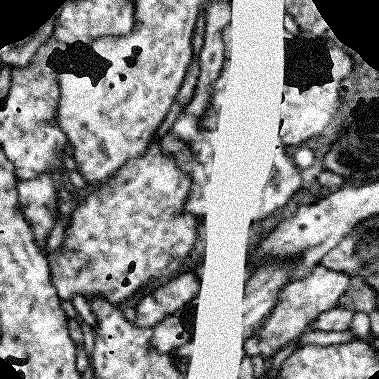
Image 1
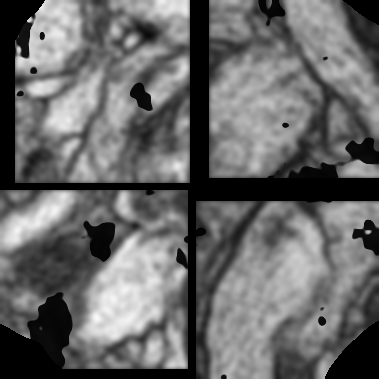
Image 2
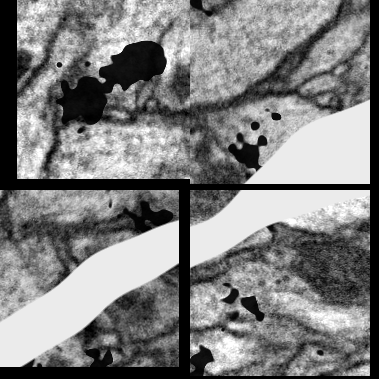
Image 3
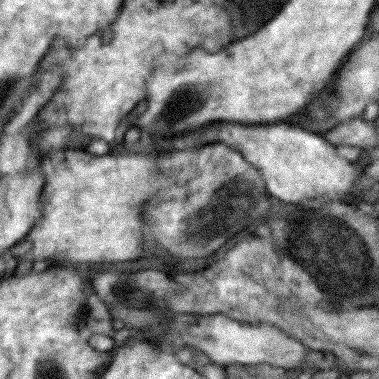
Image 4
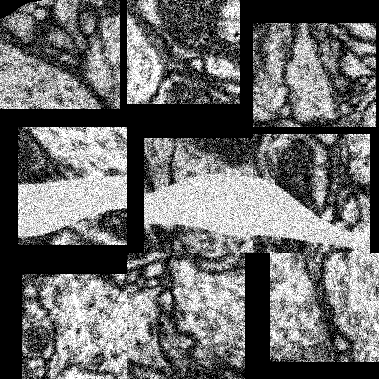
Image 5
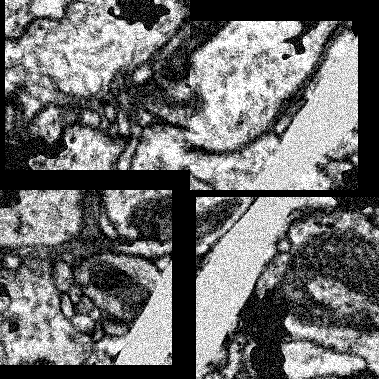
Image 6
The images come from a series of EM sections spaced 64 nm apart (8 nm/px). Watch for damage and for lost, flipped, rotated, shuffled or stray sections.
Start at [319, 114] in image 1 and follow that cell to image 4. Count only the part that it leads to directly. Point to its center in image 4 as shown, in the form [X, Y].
[295, 165]

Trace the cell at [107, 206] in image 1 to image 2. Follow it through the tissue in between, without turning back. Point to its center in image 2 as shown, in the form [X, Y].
[254, 108]

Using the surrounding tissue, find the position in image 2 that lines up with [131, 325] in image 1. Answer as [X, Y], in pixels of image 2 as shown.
[220, 37]

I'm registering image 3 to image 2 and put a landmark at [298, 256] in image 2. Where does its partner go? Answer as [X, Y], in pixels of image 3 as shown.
[188, 44]

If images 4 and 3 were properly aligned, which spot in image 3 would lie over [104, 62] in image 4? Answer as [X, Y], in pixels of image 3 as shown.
[114, 40]

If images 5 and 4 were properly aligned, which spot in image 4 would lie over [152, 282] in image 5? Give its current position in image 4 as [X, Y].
[119, 136]

